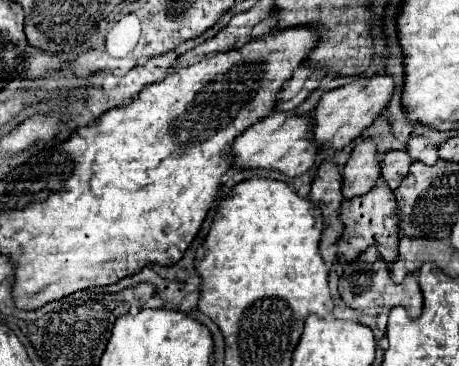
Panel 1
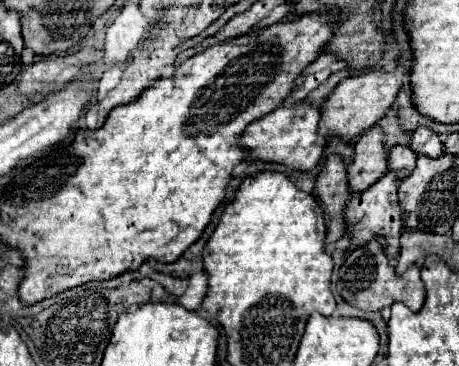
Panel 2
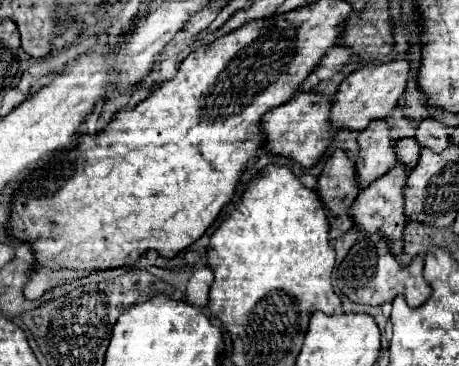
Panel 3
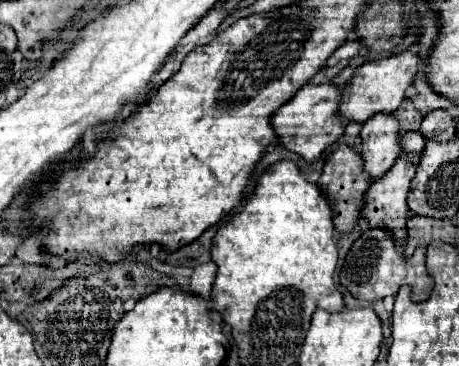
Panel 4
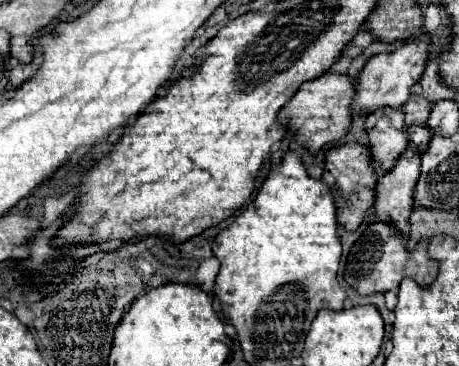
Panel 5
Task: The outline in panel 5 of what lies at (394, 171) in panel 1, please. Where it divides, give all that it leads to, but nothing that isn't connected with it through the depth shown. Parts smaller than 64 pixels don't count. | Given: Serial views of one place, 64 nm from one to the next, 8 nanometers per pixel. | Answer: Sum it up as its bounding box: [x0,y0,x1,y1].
[408,126,432,154]

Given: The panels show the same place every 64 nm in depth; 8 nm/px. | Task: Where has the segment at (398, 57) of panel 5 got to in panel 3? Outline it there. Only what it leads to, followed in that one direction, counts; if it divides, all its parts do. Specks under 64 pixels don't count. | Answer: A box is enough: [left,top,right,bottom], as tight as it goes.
[332,60,410,130]

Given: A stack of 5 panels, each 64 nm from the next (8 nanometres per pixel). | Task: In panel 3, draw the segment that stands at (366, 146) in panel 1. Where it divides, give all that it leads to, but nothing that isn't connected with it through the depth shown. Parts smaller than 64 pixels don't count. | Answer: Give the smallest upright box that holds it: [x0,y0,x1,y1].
[356,120,396,188]

